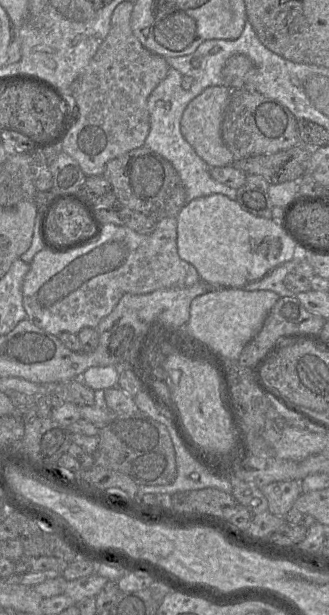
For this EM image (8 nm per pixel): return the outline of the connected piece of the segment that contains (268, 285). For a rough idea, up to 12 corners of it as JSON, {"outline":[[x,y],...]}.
{"outline":[[298,248],[289,262],[277,266],[245,291],[273,291],[279,297],[295,297],[284,278],[304,259]]}

